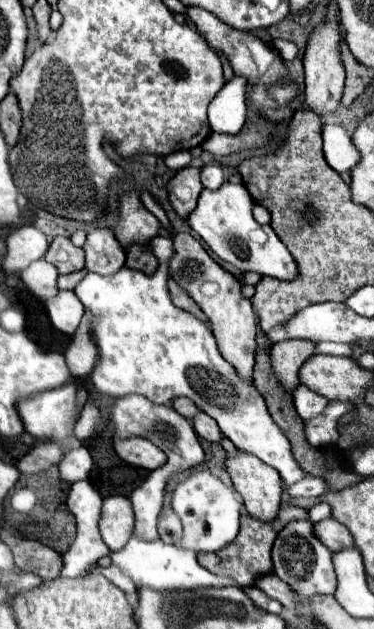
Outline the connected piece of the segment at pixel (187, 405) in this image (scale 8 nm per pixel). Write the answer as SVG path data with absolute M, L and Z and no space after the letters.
M178 397L176 401L172 401L172 407L186 419L192 419L198 413L198 407L188 397Z

